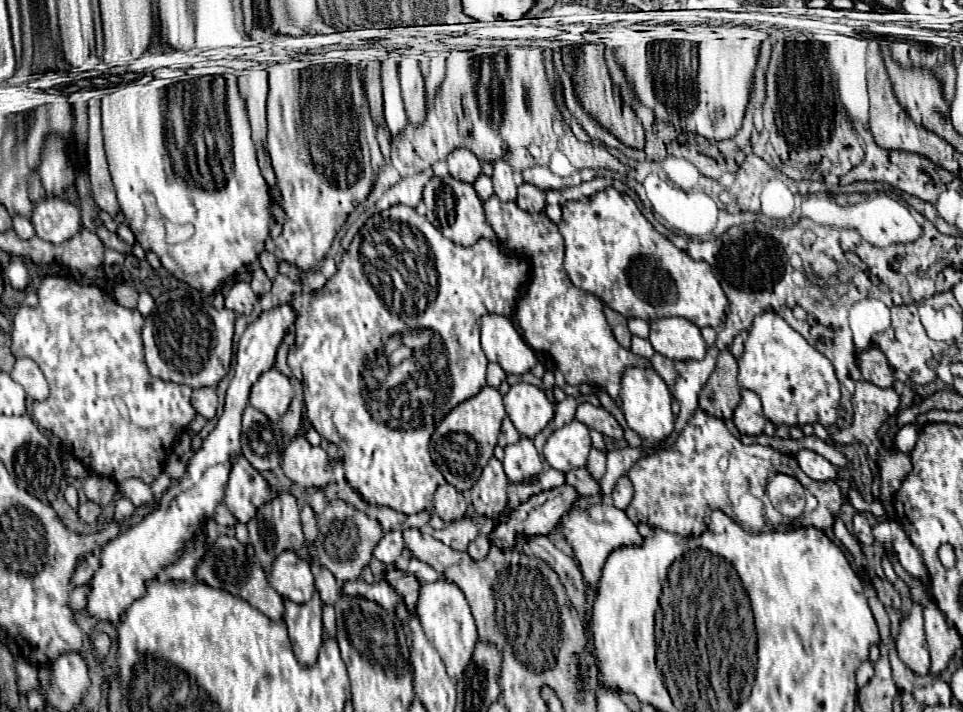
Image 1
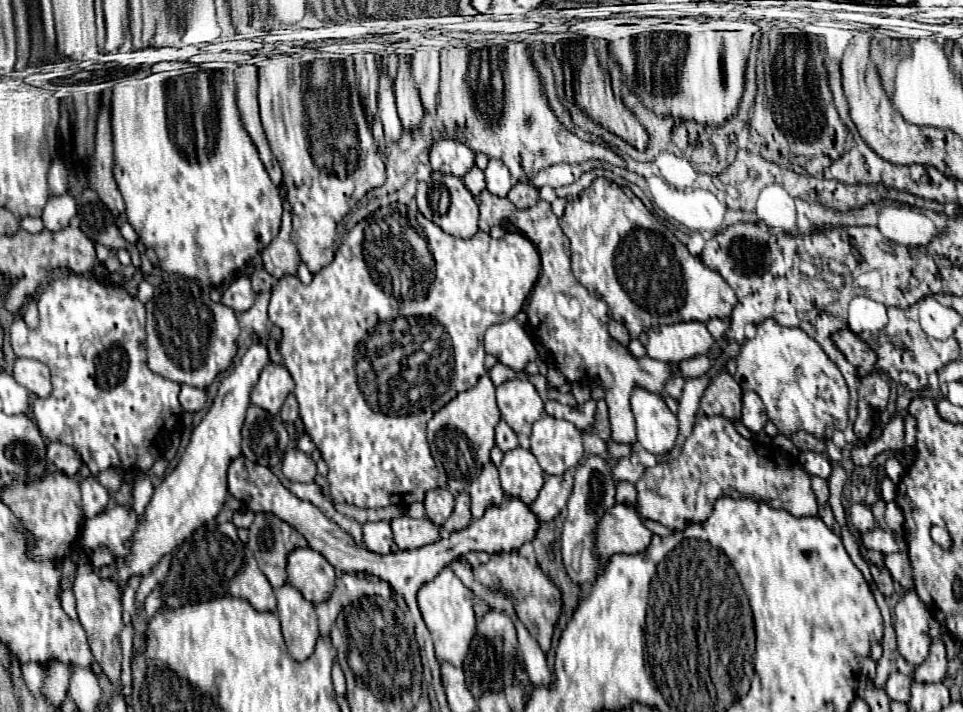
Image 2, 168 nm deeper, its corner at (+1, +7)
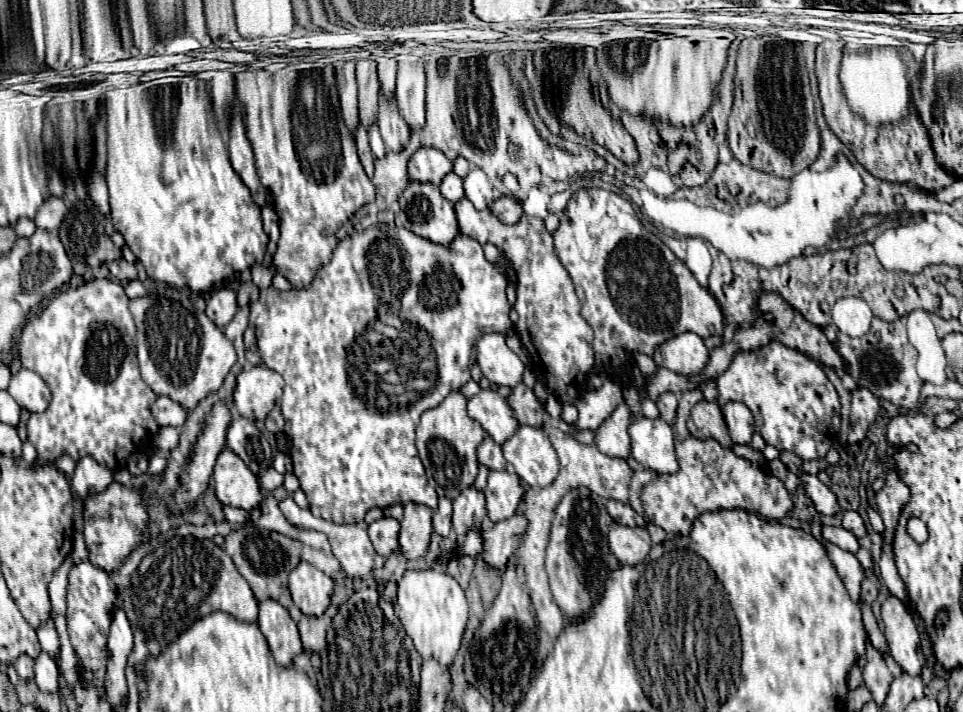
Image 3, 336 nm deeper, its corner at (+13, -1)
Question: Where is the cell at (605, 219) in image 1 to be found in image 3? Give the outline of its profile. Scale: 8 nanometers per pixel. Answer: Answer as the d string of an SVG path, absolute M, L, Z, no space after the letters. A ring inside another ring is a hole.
M590 188L572 194L562 214L560 228L554 232L554 246L562 266L574 280L576 296L582 302L582 318L594 330L592 348L596 366L600 366L604 374L620 366L630 366L630 358L636 352L652 356L656 346L684 332L694 332L700 338L722 336L726 322L716 298L696 282L688 266L678 260L656 234L642 226L626 198L602 188Z

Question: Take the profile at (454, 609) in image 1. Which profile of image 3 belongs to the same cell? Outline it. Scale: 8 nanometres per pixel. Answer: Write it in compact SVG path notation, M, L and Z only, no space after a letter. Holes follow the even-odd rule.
M406 570L398 582L398 616L422 658L432 656L440 664L450 666L458 654L460 640L468 620L468 604L460 584L444 572Z

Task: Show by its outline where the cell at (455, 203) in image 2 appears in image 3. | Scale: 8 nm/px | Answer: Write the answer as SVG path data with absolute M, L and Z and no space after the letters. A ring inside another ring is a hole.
M410 182L406 186L406 190L400 194L398 198L402 212L406 214L406 220L402 222L410 232L434 242L434 244L442 244L448 246L454 236L458 234L458 224L456 224L456 214L454 214L454 206L452 202L444 200L444 196L440 194L438 186L432 184L420 184L420 182Z

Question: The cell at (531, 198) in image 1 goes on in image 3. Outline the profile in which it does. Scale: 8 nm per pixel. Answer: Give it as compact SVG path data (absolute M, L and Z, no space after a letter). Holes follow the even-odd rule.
M502 196L490 204L490 212L504 224L516 224L522 216L522 206L510 196Z

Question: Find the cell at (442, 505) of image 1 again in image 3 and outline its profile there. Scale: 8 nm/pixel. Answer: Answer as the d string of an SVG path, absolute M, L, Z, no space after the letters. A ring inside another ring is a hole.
M412 502L406 504L398 534L402 556L408 560L424 556L430 544L430 534L432 534L432 510Z

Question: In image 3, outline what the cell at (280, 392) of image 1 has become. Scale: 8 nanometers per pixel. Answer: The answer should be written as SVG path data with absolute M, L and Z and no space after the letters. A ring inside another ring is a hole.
M264 364L250 366L236 378L234 406L240 416L254 422L264 422L276 400L282 396L282 386L284 380L278 372Z

